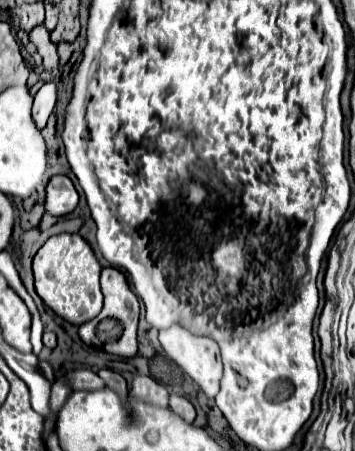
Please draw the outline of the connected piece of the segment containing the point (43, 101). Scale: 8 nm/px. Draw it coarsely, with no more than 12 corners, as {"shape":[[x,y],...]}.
{"shape":[[48,81],[34,97],[40,129],[56,107],[58,85]]}

